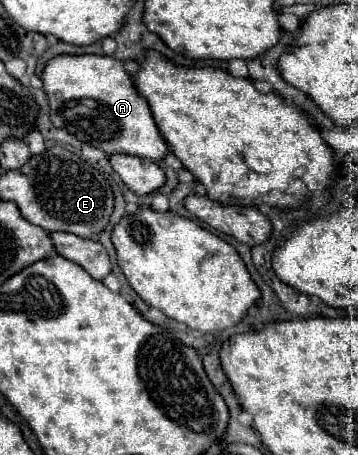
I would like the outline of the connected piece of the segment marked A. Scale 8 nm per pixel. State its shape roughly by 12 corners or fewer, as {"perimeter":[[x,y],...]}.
{"perimeter":[[56,56],[50,120],[106,154],[170,146],[112,56]]}

